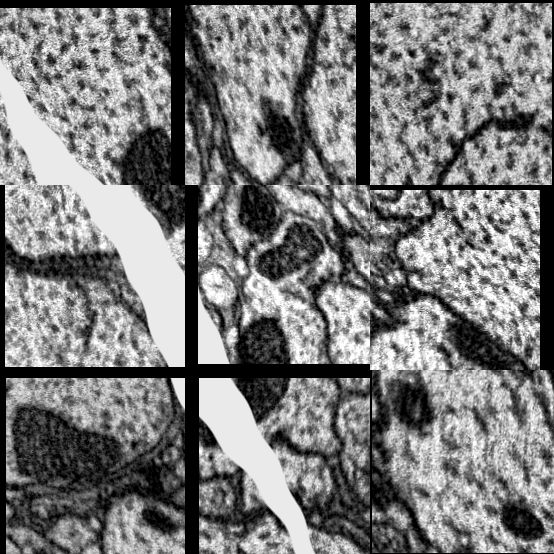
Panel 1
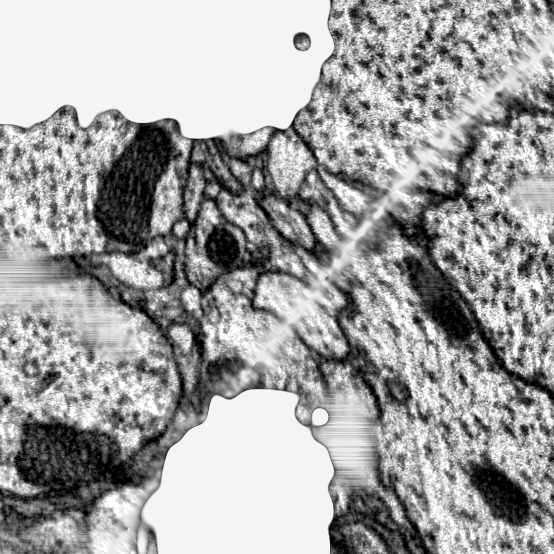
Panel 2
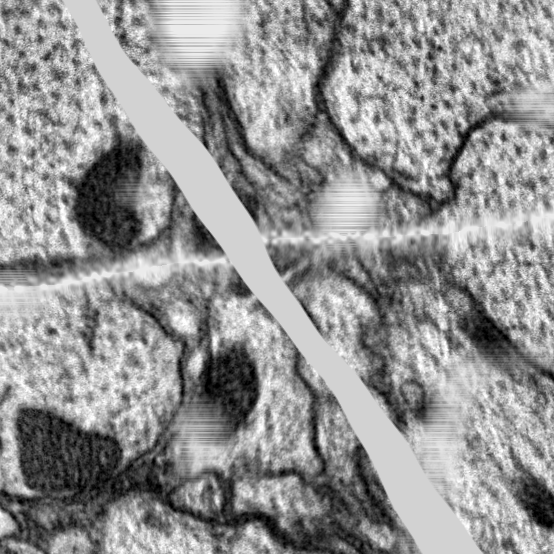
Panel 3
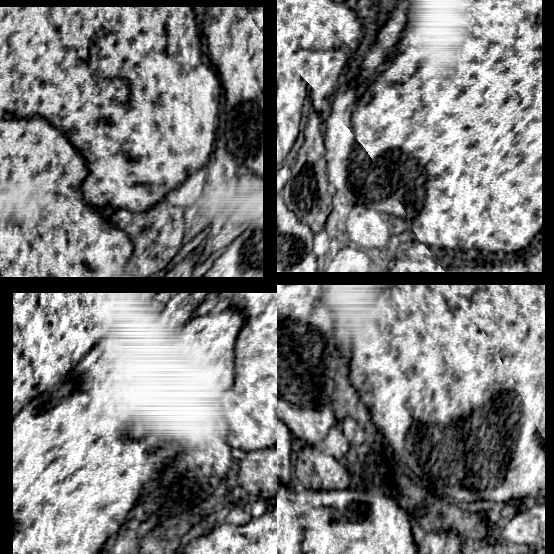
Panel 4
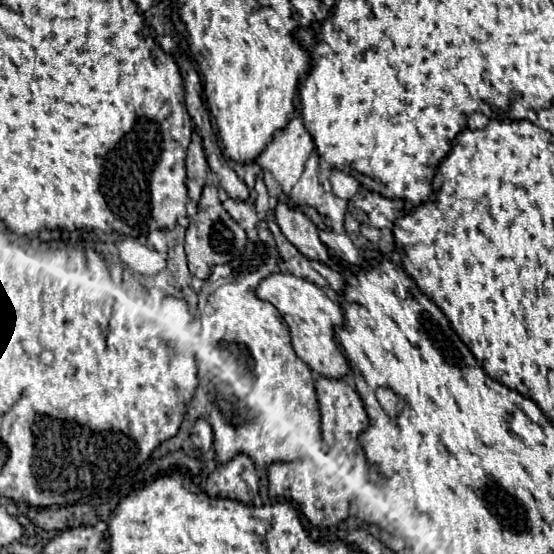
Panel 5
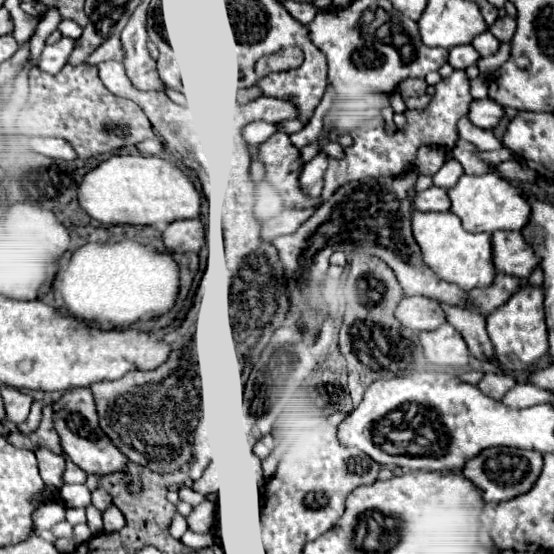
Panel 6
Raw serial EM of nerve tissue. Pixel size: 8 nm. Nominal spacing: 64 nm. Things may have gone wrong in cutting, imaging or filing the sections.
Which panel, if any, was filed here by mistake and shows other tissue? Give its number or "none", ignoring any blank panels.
6

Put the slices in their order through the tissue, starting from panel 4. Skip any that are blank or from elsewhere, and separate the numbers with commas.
4, 1, 3, 5, 2

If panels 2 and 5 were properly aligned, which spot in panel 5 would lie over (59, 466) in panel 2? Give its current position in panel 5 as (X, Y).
(76, 471)

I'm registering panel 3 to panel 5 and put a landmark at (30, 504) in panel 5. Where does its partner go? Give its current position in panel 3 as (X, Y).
(23, 498)

